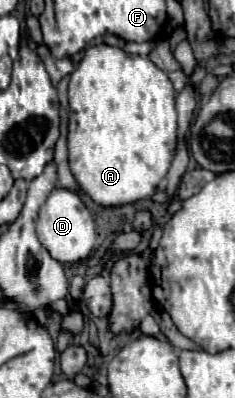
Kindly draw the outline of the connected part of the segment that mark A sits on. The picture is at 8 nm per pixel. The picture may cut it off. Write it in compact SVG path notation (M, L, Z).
M105 43L101 45L93 45L87 47L83 53L83 59L79 61L79 65L75 67L75 71L71 73L71 81L69 81L69 135L67 135L67 143L69 143L69 167L71 173L79 185L79 189L83 193L87 193L95 203L103 205L103 207L119 207L119 205L127 205L127 203L135 203L139 199L149 199L153 197L157 185L161 183L161 179L167 175L169 165L173 161L175 155L175 147L177 147L177 111L175 111L175 89L167 77L167 73L163 73L151 59L147 57L139 57L139 55L129 55L119 47L109 47Z

